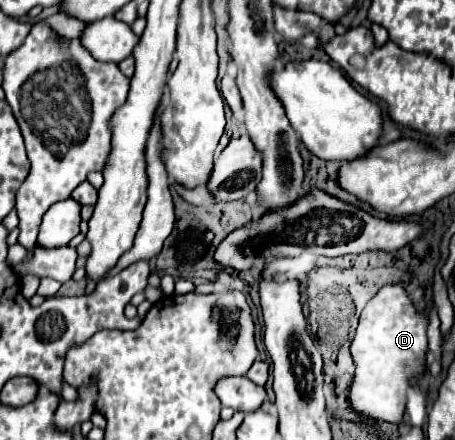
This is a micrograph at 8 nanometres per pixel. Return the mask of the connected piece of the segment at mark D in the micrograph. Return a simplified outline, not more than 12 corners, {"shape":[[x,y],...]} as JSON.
{"shape":[[400,285],[352,341],[356,413],[398,423],[424,371],[428,319]]}

